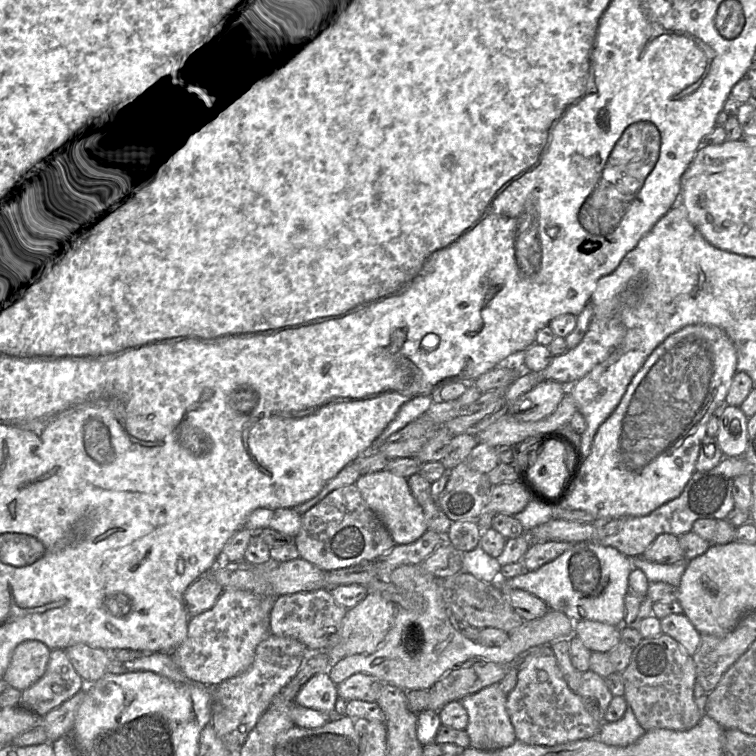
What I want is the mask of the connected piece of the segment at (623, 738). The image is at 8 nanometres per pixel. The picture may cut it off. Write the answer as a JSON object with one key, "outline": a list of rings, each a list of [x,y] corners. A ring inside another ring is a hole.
{"outline":[[[628,706],[620,720],[600,725],[597,739],[609,746],[625,747],[635,743],[645,732]]]}

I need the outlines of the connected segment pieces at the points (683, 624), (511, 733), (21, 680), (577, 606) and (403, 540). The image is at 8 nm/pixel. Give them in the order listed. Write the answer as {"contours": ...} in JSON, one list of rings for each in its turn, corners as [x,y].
{"contours":[[[[683,613],[670,614],[662,618],[660,627],[662,633],[675,639],[688,655],[694,655],[699,646],[701,634]]],[[[494,683],[480,691],[460,700],[468,714],[468,724],[465,728],[469,736],[469,747],[490,751],[507,748],[516,742],[514,727],[506,709],[507,695]]],[[[26,640],[14,649],[3,679],[9,687],[23,691],[45,673],[51,649],[38,640]]],[[[581,541],[534,571],[495,583],[502,591],[527,591],[543,600],[550,609],[562,612],[574,622],[592,620],[622,626],[628,578],[632,569],[631,559],[617,549],[593,541]]],[[[381,470],[360,475],[355,485],[370,509],[381,519],[396,545],[412,543],[427,531],[423,510],[404,477]]]]}

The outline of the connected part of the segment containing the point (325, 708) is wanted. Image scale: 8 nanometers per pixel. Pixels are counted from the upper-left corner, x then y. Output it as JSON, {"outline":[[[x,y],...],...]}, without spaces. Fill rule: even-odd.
{"outline":[[[323,672],[307,680],[296,696],[295,703],[322,712],[330,720],[342,717],[335,713],[337,698],[336,684],[330,679],[328,672]]]}

